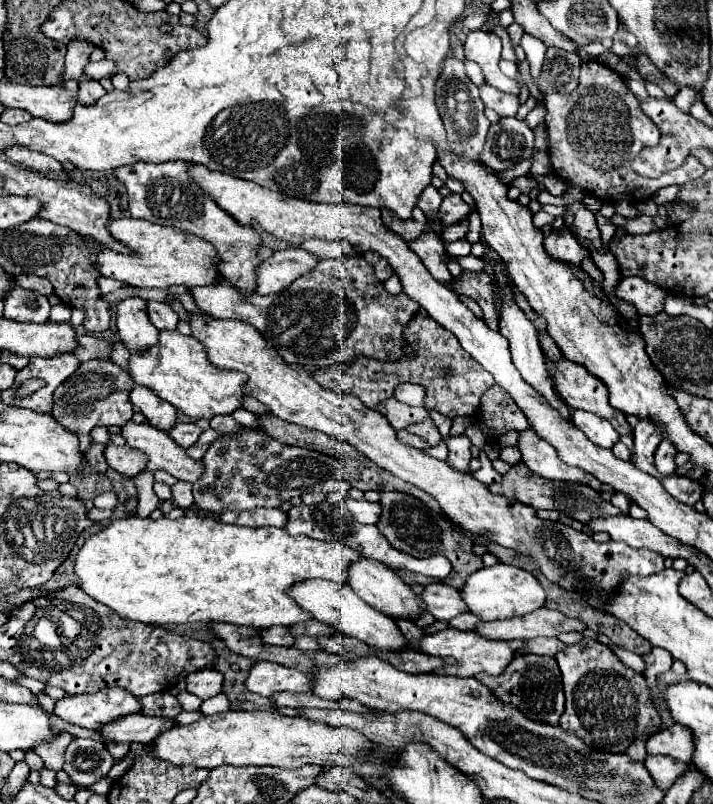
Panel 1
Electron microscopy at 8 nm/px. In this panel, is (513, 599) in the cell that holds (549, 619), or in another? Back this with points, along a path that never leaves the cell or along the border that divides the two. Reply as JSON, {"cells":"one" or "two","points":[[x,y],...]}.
{"cells":"two","points":[[483,622],[516,618],[545,606]]}

